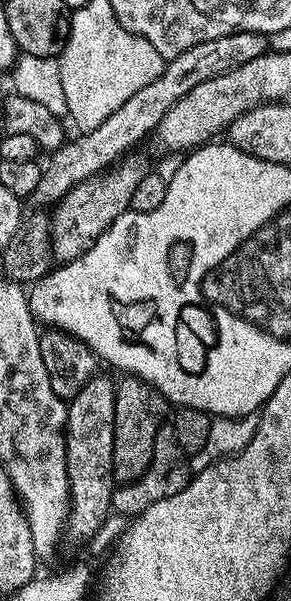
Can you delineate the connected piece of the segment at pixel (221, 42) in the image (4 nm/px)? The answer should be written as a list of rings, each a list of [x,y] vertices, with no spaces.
[[[234,32],[230,36],[216,38],[212,42],[200,42],[200,46],[192,46],[192,50],[184,50],[184,54],[172,58],[167,63],[166,69],[162,71],[160,78],[156,78],[156,82],[148,82],[148,86],[136,90],[136,94],[132,94],[132,98],[128,98],[128,102],[124,102],[124,106],[120,106],[120,110],[116,110],[116,114],[110,114],[100,126],[83,131],[78,134],[82,136],[76,137],[75,140],[74,137],[67,139],[65,144],[51,151],[49,153],[50,161],[45,161],[40,183],[28,197],[29,203],[34,203],[34,206],[57,205],[58,201],[68,194],[68,190],[72,190],[80,182],[87,180],[89,176],[97,176],[115,165],[119,158],[125,157],[129,153],[126,152],[129,148],[136,147],[149,132],[150,135],[157,133],[160,118],[164,118],[164,114],[168,114],[168,110],[172,110],[172,106],[176,106],[176,102],[180,102],[180,98],[184,98],[184,94],[188,94],[188,90],[192,90],[192,86],[200,86],[200,82],[208,82],[208,78],[216,78],[228,70],[236,70],[236,66],[244,66],[244,62],[252,62],[252,58],[260,58],[267,50],[267,37],[260,32]]]

